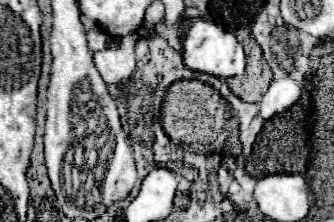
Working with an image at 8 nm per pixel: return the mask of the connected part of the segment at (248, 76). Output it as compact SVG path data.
M239 27L235 34L246 53L247 66L241 77L227 79L227 85L239 99L247 103L257 103L271 85L271 71L265 71L265 59L259 45L254 42L251 47L250 28Z

